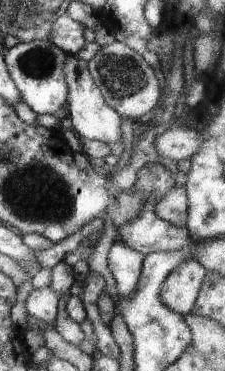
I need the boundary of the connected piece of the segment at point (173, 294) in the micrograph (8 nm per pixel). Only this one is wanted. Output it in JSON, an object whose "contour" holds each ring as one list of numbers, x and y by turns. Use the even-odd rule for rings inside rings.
{"contour":[[197,260,179,264,161,286,163,303,179,315,186,316,195,305,205,275,207,270]]}

